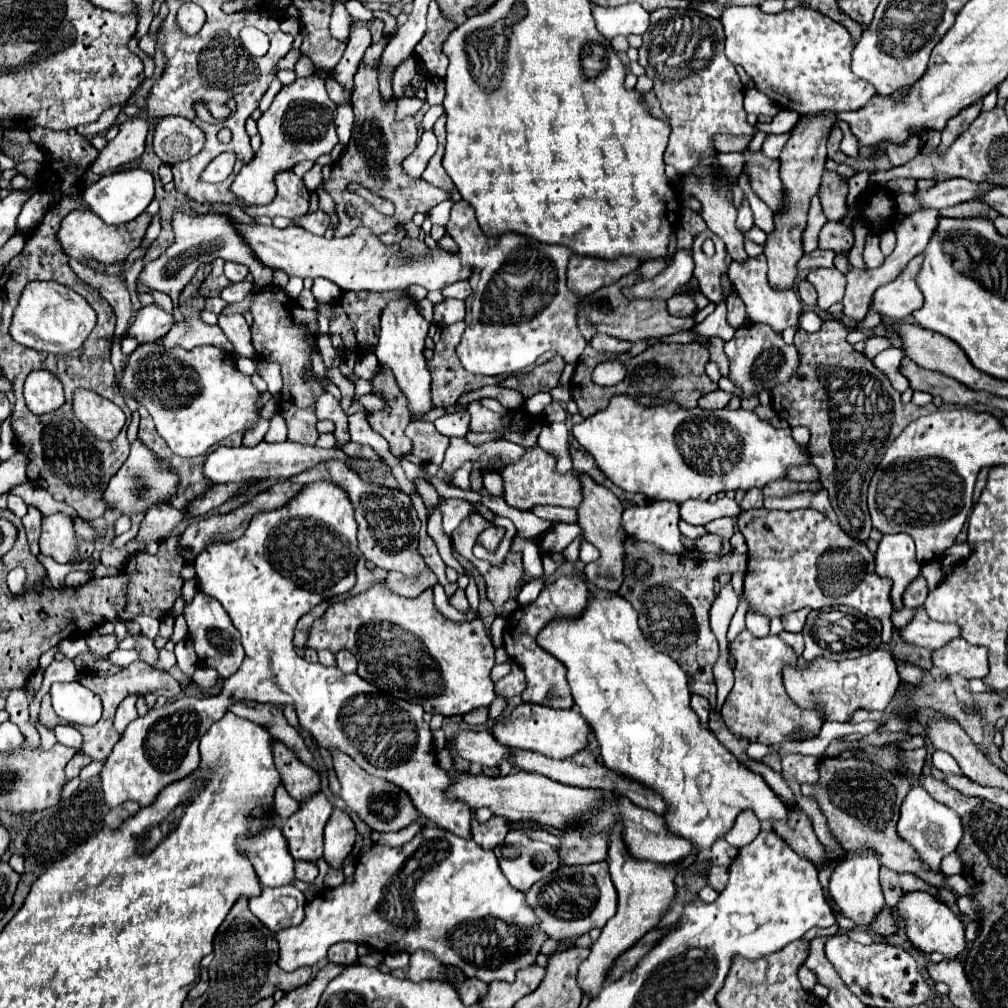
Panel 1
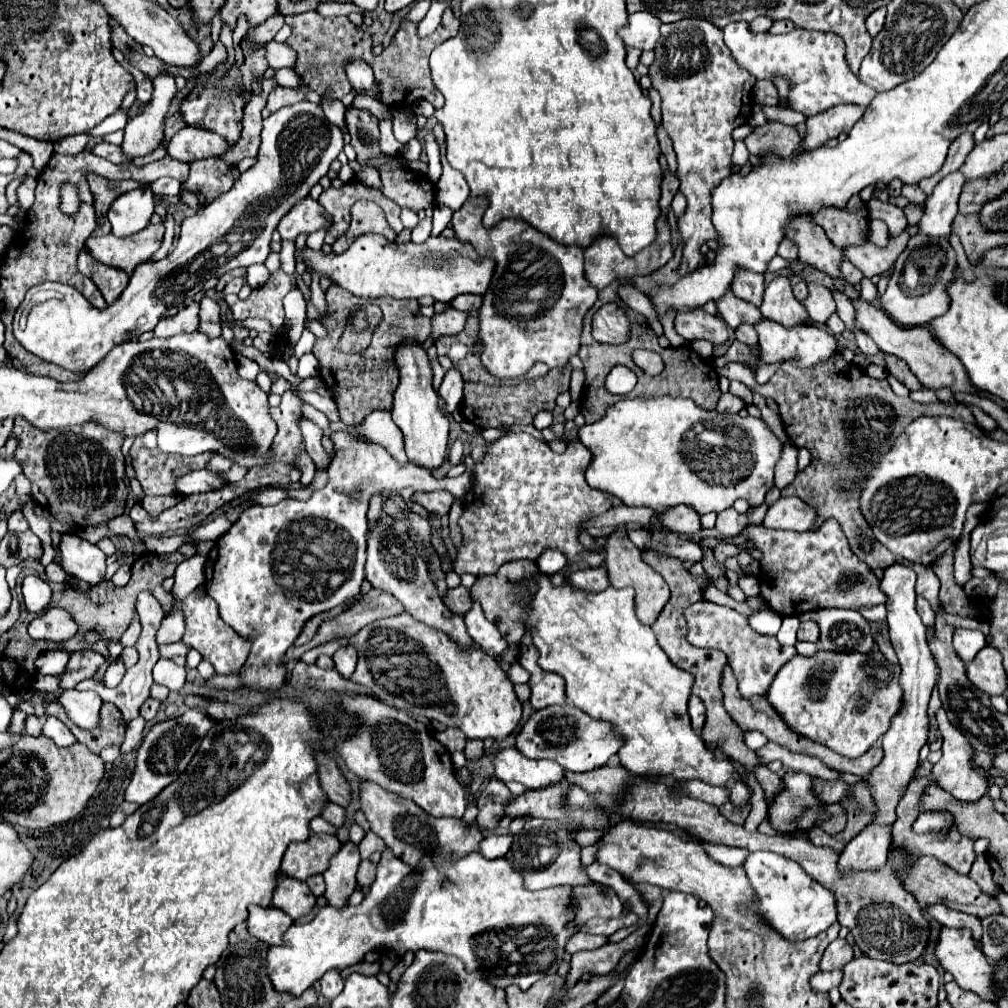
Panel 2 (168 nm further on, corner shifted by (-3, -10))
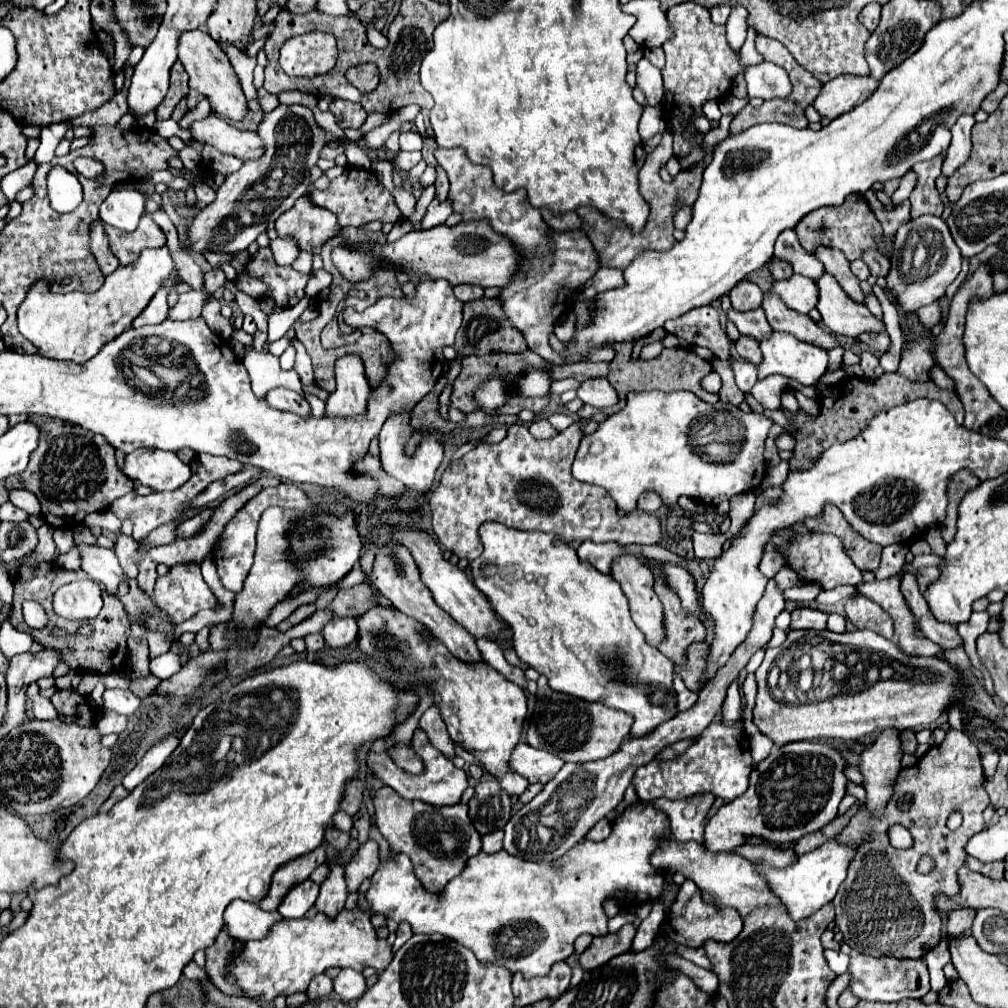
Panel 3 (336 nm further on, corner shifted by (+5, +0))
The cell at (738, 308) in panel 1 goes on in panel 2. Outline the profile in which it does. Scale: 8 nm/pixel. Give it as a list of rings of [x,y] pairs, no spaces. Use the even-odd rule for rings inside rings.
[[[743,323],[743,325],[735,331],[735,337],[737,337],[739,341],[743,341],[745,345],[749,345],[751,349],[757,347],[757,333],[755,333],[755,327],[753,327],[753,325]]]

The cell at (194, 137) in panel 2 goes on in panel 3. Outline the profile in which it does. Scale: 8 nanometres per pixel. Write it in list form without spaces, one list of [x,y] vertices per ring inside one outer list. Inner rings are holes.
[[[215,115],[195,121],[187,131],[193,135],[193,139],[219,149],[221,153],[235,155],[243,161],[259,157],[259,153],[263,153],[263,145],[259,145],[259,137],[255,137],[255,131],[243,131]]]

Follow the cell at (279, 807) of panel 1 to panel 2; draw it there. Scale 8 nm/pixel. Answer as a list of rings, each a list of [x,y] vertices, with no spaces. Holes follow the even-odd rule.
[[[317,817],[311,821],[311,833],[329,833],[329,835],[337,835],[337,829],[333,825],[329,825],[325,819]]]

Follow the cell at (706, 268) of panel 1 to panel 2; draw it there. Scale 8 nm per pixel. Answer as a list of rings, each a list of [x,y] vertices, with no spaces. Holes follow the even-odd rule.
[[[731,291],[723,299],[717,301],[717,307],[719,307],[719,315],[727,321],[727,325],[731,329],[737,329],[741,323],[755,325],[755,323],[759,323],[759,319],[763,319],[763,315],[757,307],[737,299]]]

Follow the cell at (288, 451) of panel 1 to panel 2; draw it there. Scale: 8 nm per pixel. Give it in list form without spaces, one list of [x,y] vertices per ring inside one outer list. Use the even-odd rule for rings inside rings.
[[[207,469],[191,471],[175,481],[175,489],[185,497],[193,493],[207,493],[207,491],[219,489],[221,485],[223,485],[223,479],[219,477],[219,473],[207,471]]]

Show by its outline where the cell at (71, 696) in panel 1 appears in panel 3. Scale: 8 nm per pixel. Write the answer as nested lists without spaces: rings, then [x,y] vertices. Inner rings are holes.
[[[107,689],[103,693],[103,709],[111,709],[119,715],[133,715],[139,703],[141,701],[129,689]]]

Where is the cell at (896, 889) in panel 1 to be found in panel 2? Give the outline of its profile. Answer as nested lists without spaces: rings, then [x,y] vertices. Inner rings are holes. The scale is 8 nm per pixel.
[[[933,905],[927,909],[929,915],[933,919],[937,919],[941,925],[945,927],[955,927],[955,929],[963,929],[963,927],[969,927],[973,931],[973,939],[979,941],[981,939],[981,933],[983,933],[983,927],[981,927],[981,919],[975,917],[975,915],[967,915],[967,913],[961,913],[961,911],[951,911],[949,907],[943,907],[943,905]]]

